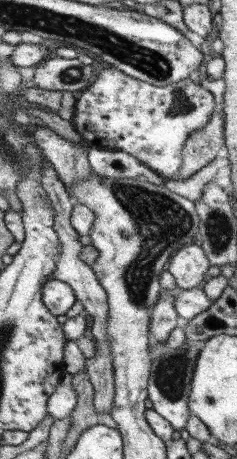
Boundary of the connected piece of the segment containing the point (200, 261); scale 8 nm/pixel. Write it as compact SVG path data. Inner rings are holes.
M194 242L179 247L166 264L167 272L175 279L177 290L201 289L203 275L209 266L202 248Z

